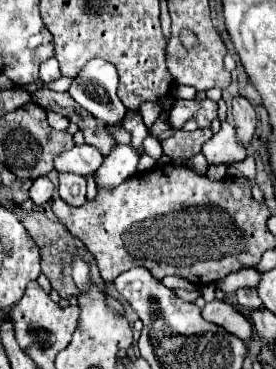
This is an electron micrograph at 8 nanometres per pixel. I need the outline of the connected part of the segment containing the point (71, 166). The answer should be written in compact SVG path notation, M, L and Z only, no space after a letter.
M82 144L82 146L74 146L72 150L56 156L54 170L88 176L100 168L102 160L104 160L104 156L98 152L98 148L94 148L90 144Z

